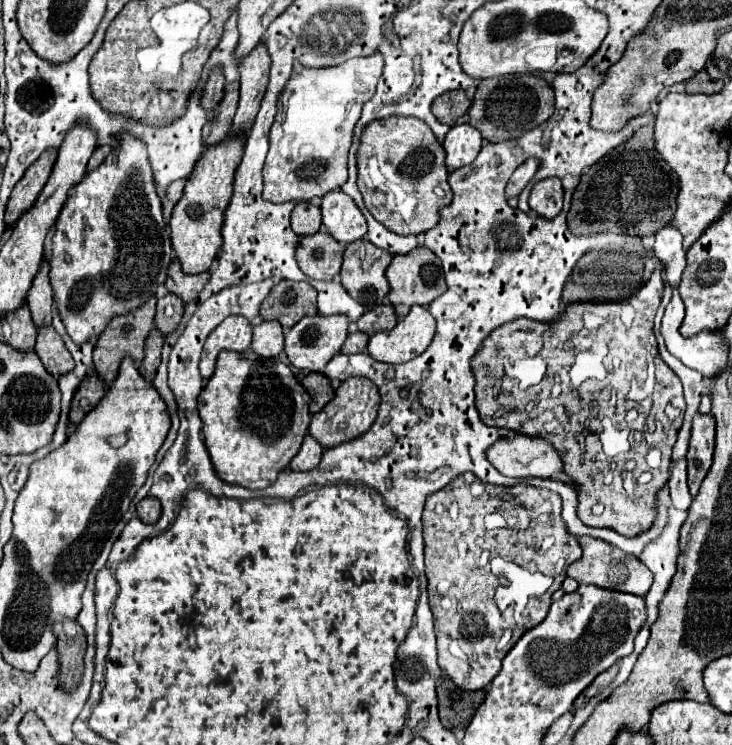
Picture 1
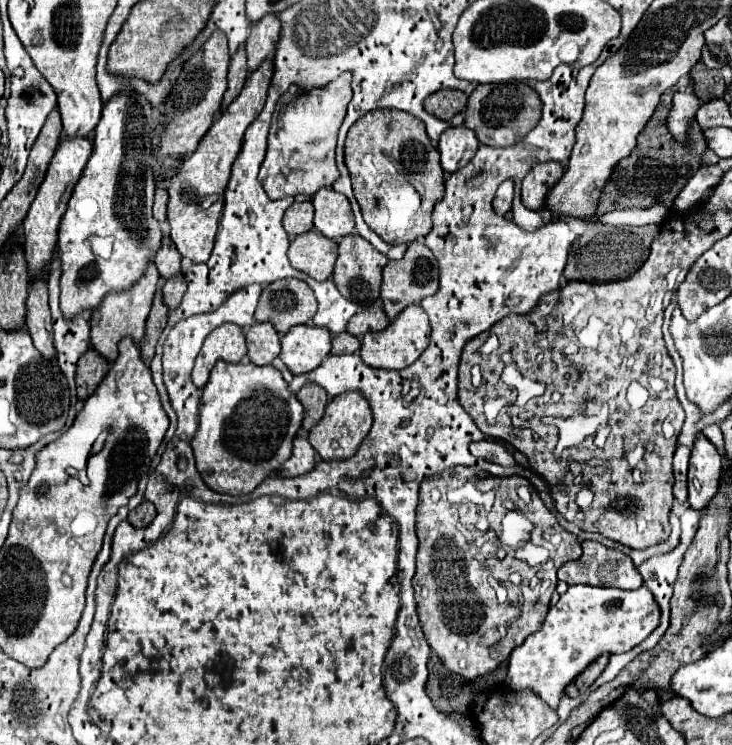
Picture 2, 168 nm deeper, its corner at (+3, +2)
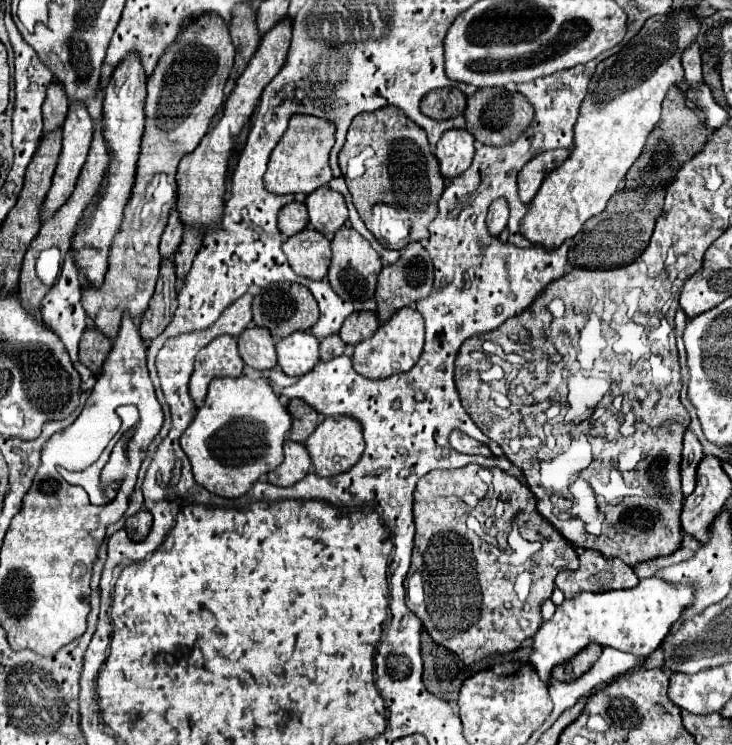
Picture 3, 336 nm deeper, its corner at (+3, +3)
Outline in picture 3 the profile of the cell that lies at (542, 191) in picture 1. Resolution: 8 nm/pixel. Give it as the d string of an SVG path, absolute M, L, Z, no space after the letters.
M557 148L557 150L547 150L539 156L535 156L533 160L529 160L521 172L519 172L519 198L529 204L533 200L533 196L537 194L543 178L553 172L557 166L561 166L567 156L571 152L565 148Z

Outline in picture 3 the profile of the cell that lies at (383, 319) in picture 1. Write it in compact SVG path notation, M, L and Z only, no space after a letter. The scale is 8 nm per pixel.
M353 312L341 326L341 340L345 344L359 344L361 340L373 336L379 328L377 316L373 312Z

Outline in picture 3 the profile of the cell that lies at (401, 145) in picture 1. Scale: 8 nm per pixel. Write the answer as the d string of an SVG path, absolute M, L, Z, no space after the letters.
M385 106L377 112L355 116L347 132L345 146L339 152L339 166L347 180L349 192L353 196L353 204L361 220L365 222L365 226L377 238L379 244L391 250L401 250L409 242L421 242L429 238L427 226L437 216L437 202L441 198L445 184L443 184L443 176L439 174L437 158L427 144L425 132L417 124L413 124L409 118L405 118L399 108Z

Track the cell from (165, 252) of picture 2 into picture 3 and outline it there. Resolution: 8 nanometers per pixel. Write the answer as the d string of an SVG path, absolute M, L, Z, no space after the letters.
M173 208L173 212L169 214L169 224L167 224L167 228L161 236L161 246L159 248L161 248L163 258L171 258L177 252L177 248L183 240L183 232L185 232L185 228L183 228L183 222L179 218L179 212Z

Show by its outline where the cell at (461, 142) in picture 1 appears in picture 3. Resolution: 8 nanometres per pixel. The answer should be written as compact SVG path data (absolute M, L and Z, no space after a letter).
M447 130L435 146L439 160L439 172L443 178L457 178L463 174L473 160L475 138L467 130Z

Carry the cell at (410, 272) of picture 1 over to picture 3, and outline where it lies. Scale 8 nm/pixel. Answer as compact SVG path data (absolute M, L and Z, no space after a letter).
M411 242L401 252L401 258L395 264L385 266L381 270L381 274L379 274L379 278L377 278L375 300L377 300L377 316L379 316L379 320L385 322L397 310L417 302L421 298L427 298L431 288L433 288L433 264L431 264L431 258L429 258L429 254L425 252L425 248L419 242Z

